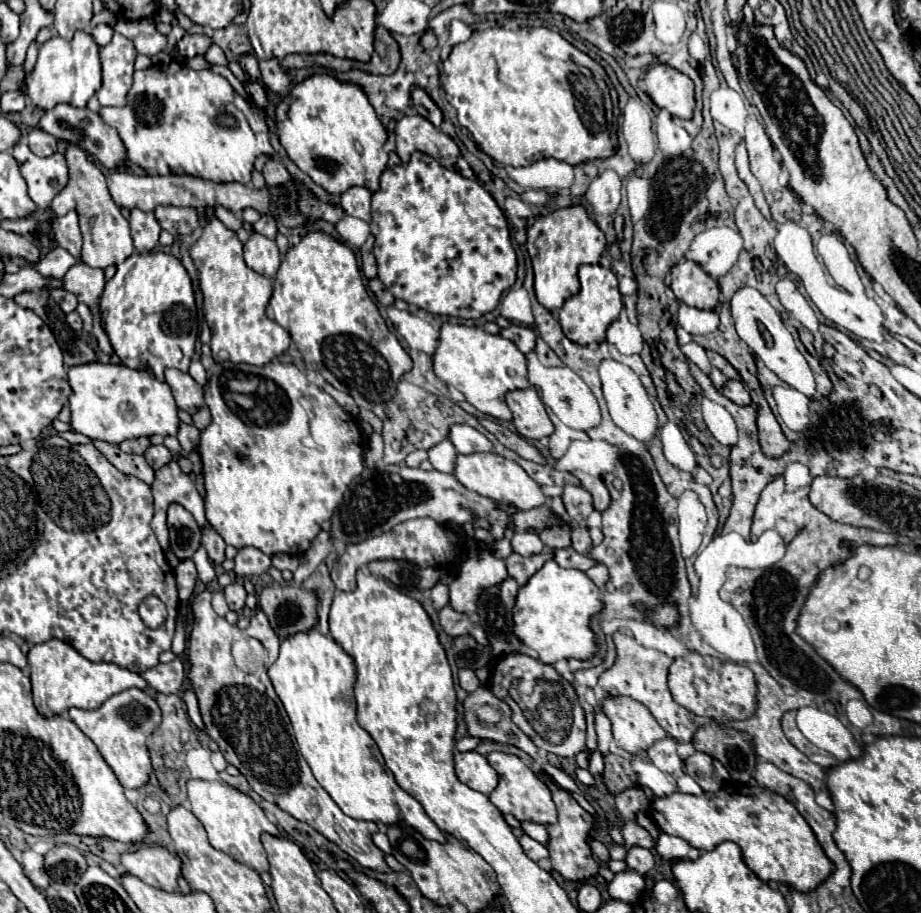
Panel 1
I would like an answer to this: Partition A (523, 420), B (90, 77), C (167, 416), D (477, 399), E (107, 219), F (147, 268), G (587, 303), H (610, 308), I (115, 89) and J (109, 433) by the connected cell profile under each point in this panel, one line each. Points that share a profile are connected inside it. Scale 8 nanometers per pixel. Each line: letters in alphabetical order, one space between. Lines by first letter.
A
B
C J
D
E
F
G H
I

